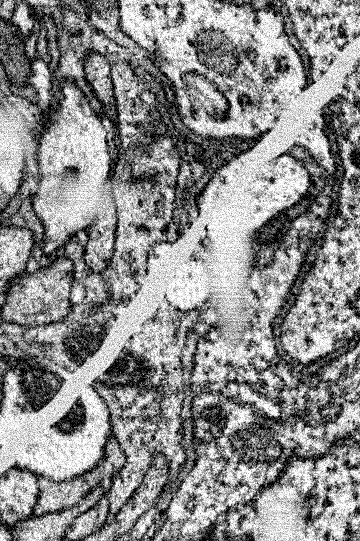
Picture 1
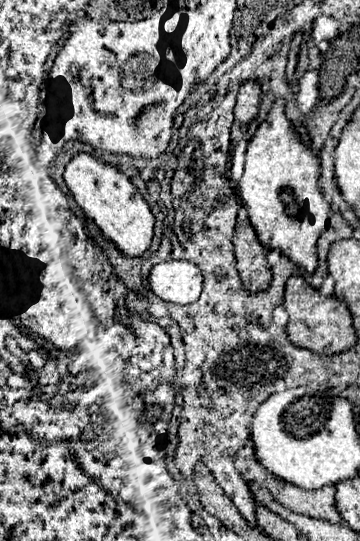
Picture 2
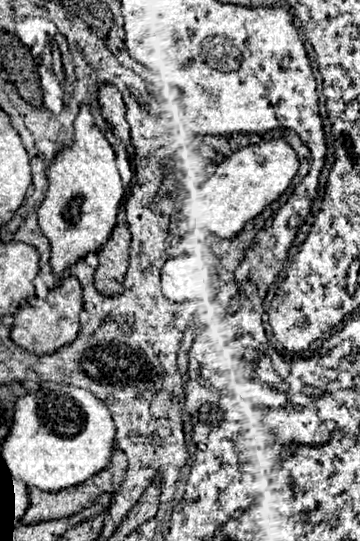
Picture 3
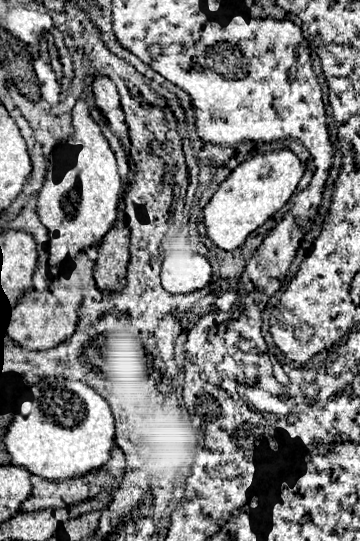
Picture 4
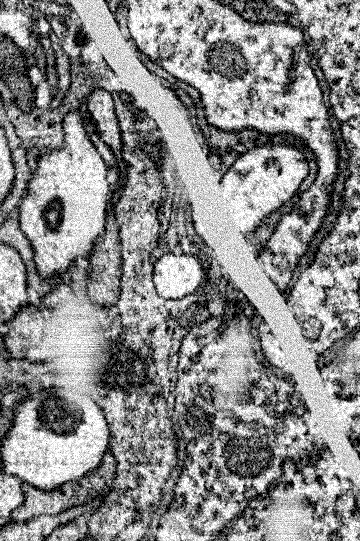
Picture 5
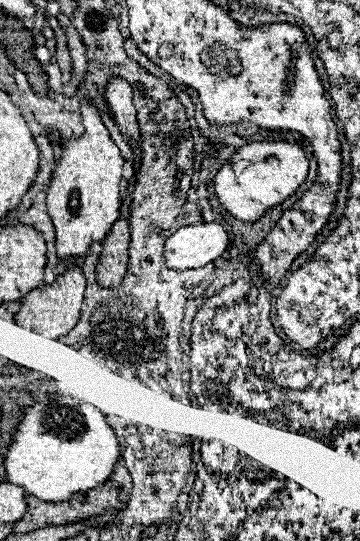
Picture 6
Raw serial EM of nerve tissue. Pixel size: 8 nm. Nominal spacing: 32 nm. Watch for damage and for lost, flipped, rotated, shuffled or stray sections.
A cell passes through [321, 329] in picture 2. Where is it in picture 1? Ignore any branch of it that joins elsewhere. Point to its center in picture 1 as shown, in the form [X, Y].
[37, 299]

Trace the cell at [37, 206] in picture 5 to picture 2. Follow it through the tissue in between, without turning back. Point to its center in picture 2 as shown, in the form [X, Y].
[278, 181]

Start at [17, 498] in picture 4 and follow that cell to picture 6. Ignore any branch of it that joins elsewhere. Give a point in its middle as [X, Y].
[3, 503]

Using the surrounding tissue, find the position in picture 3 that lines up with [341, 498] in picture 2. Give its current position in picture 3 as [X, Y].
[20, 496]

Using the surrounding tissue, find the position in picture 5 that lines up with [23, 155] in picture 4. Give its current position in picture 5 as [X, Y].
[6, 163]

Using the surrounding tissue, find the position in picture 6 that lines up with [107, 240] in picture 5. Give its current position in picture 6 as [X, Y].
[117, 224]

